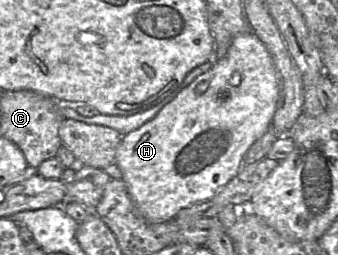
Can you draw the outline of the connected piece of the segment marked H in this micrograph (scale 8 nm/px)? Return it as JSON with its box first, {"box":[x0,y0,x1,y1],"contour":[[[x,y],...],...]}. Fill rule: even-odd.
{"box":[115,31,279,223],"contour":[[[252,31],[236,36],[232,40],[225,56],[216,59],[208,71],[196,77],[187,87],[180,90],[176,96],[162,107],[153,119],[146,122],[138,129],[122,136],[116,150],[115,163],[122,172],[122,180],[126,183],[129,194],[139,213],[150,223],[162,223],[174,219],[181,209],[193,203],[212,198],[224,185],[238,174],[243,164],[244,156],[249,148],[270,128],[275,114],[278,96],[279,85],[275,67],[265,45]],[[235,71],[241,73],[241,82],[239,85],[232,85],[230,83],[230,79]],[[221,92],[226,93],[227,97],[225,99],[220,98],[219,94]]]}

